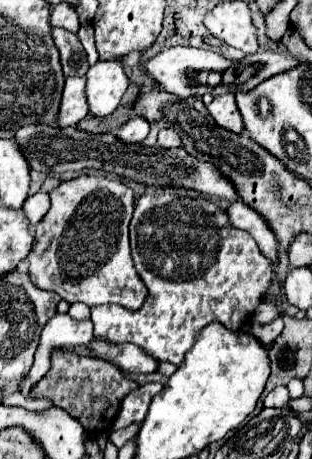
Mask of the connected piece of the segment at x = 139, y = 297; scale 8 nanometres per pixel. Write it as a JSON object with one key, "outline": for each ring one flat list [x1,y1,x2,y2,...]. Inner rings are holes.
{"outline":[[79,176,61,182,55,190,51,190,51,208,35,228,35,244,29,252,31,280,43,290,57,292,69,304,83,302,87,306,97,306,113,302,129,310,137,310,147,296,147,288,135,272,129,254,129,220,133,216,133,206,133,190,123,182,109,180,105,176]]}

